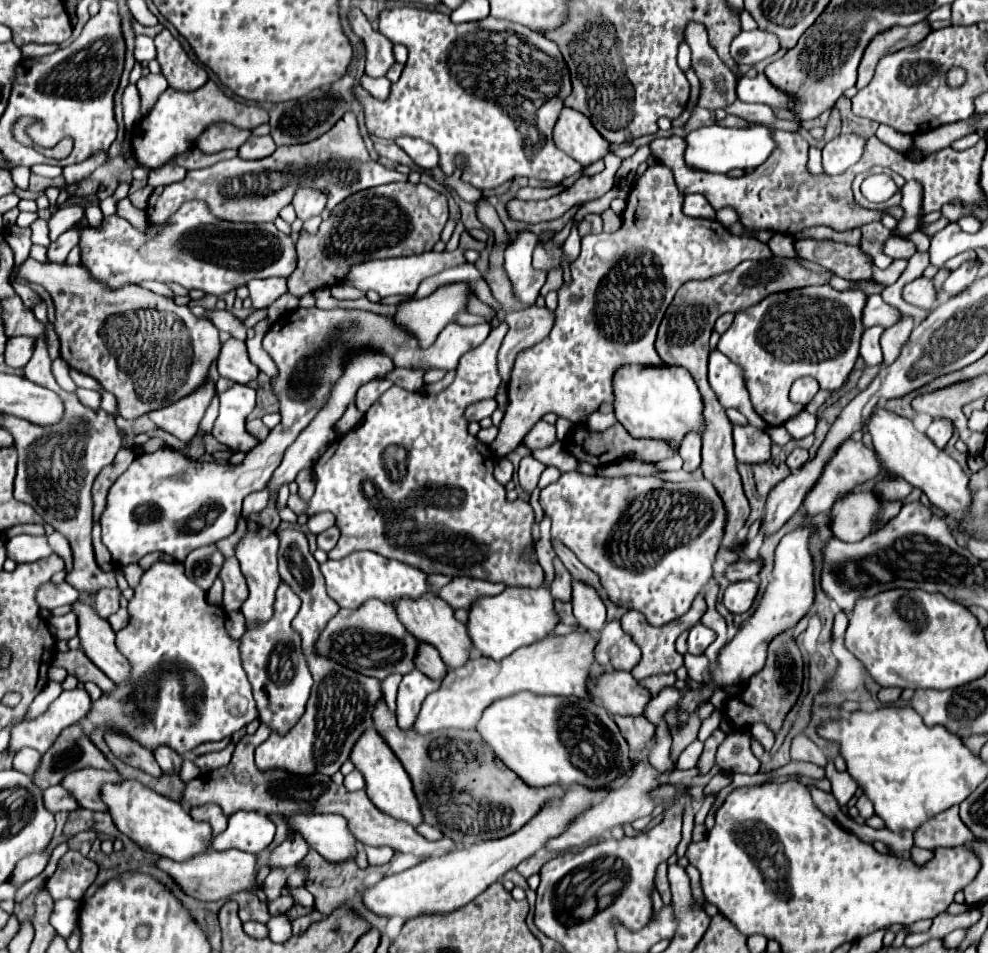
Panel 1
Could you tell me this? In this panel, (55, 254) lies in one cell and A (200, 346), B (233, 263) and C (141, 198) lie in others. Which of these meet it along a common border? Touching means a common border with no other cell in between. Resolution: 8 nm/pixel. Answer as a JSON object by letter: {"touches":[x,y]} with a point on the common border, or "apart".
{"A":{"touches":[55,262]},"B":{"touches":[78,234]},"C":"apart"}

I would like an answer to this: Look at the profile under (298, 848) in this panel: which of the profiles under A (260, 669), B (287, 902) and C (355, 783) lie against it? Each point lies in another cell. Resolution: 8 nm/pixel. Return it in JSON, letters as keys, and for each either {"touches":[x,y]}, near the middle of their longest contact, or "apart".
{"A":"apart","B":"apart","C":"apart"}

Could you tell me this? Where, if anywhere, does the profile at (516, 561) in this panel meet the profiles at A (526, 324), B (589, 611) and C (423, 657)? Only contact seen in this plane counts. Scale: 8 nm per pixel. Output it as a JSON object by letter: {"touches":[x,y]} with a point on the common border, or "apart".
{"A":{"touches":[499,350]},"B":"apart","C":"apart"}

